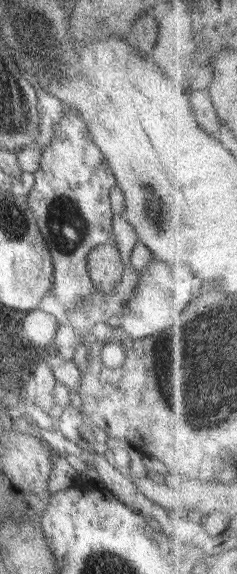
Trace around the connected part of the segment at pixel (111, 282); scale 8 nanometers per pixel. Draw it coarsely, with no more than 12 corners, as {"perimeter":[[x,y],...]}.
{"perimeter":[[113,244],[87,255],[95,291],[112,293],[123,275],[123,261]]}

